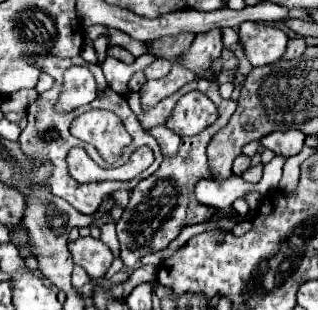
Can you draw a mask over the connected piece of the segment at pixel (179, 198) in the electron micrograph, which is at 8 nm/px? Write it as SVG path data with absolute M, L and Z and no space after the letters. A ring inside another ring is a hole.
M198 79L198 81L192 81L192 83L184 85L178 93L162 99L152 111L140 113L136 103L134 103L134 111L136 111L138 121L144 129L162 125L168 119L168 115L170 115L172 107L176 105L176 101L188 91L202 91L204 95L208 95L216 103L216 107L220 111L220 119L216 123L212 123L208 129L204 129L202 133L198 133L198 135L182 137L178 153L174 157L170 157L170 159L166 157L162 161L162 165L158 167L158 171L152 173L148 179L142 179L134 187L134 191L130 193L130 203L128 203L126 211L122 213L122 219L116 223L116 233L118 233L118 239L120 239L120 251L122 251L120 257L126 261L128 269L132 269L144 255L168 247L168 243L178 237L178 233L180 233L180 229L184 225L204 223L214 215L212 207L204 207L204 205L200 205L196 201L194 183L200 177L210 177L208 163L206 163L206 145L208 145L208 141L212 139L214 133L218 133L222 127L226 127L232 113L236 111L236 101L222 99L220 93L218 93L218 83L210 83L208 79ZM130 223L132 223L132 231L130 231Z

